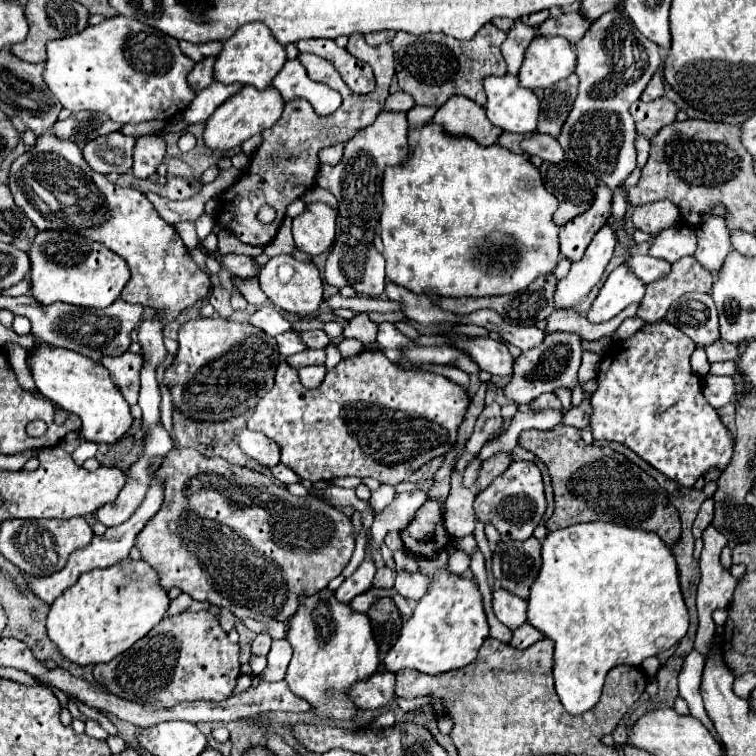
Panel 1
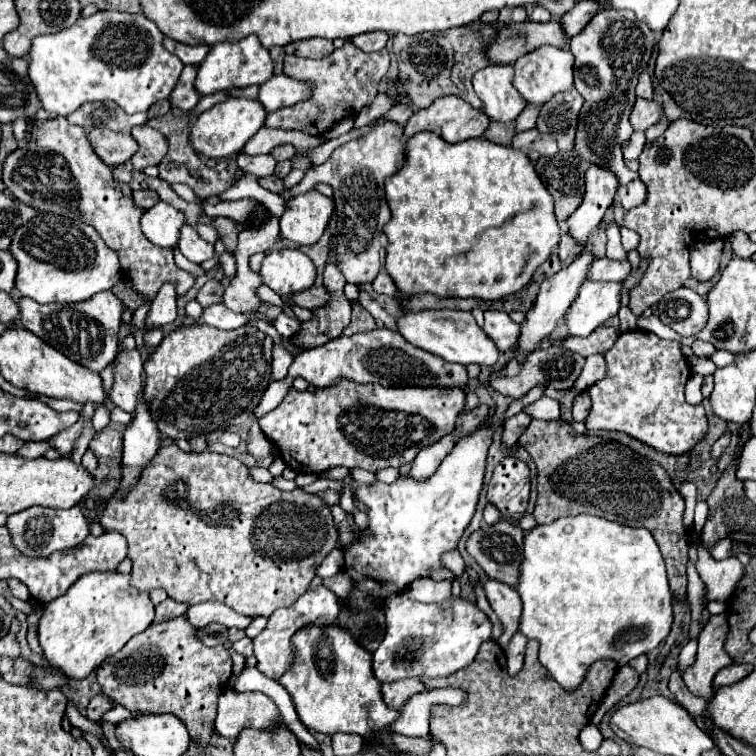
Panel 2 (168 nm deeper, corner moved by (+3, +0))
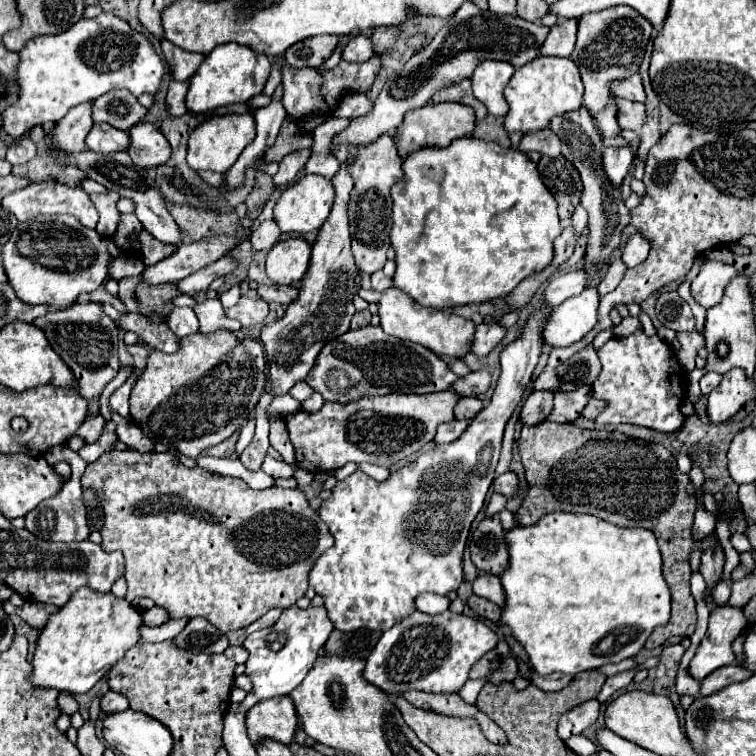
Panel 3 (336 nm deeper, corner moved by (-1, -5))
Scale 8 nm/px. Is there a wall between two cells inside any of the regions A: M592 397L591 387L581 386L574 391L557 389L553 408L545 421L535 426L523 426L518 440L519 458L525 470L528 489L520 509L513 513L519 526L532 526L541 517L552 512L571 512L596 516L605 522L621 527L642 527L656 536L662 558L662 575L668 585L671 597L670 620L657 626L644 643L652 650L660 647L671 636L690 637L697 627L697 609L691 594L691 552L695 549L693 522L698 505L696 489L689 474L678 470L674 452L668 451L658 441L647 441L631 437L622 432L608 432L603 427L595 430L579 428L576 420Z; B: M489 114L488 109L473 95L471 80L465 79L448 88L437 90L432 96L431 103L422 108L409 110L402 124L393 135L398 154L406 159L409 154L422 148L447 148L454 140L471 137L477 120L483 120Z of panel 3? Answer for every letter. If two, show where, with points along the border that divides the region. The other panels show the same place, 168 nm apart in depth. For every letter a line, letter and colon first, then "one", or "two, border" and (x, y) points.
A: two, border (546, 420), (559, 423), (575, 422)
B: two, border (431, 103), (453, 101), (469, 105), (477, 119)

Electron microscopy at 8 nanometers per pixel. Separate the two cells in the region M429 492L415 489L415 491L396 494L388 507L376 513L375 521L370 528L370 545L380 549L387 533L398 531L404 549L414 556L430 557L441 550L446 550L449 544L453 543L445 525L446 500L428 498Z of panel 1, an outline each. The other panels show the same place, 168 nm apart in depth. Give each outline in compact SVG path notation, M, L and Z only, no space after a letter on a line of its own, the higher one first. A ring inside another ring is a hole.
M415 489L415 491L396 494L388 507L376 513L375 521L370 528L370 545L373 548L380 549L388 532L403 530L407 522L413 518L415 510L427 501L429 492L423 489Z
M428 498L400 530L404 549L414 556L430 557L453 543L445 525L446 500Z

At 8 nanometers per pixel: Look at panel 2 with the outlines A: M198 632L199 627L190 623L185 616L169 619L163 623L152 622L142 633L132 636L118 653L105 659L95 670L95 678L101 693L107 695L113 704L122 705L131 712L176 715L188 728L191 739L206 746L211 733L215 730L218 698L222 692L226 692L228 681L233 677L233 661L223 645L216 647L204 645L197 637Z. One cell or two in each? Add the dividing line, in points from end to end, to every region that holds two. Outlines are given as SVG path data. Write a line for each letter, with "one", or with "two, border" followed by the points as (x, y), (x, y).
A: one

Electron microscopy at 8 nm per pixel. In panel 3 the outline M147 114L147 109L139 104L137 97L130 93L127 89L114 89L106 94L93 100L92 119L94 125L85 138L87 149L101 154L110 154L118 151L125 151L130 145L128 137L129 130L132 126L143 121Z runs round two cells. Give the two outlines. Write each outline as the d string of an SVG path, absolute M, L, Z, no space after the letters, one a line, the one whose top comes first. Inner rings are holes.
M114 89L93 100L92 119L107 123L127 133L132 126L143 121L147 109L127 89Z
M94 123L85 138L85 144L92 151L110 154L127 150L130 140L125 130L116 129L107 123Z

